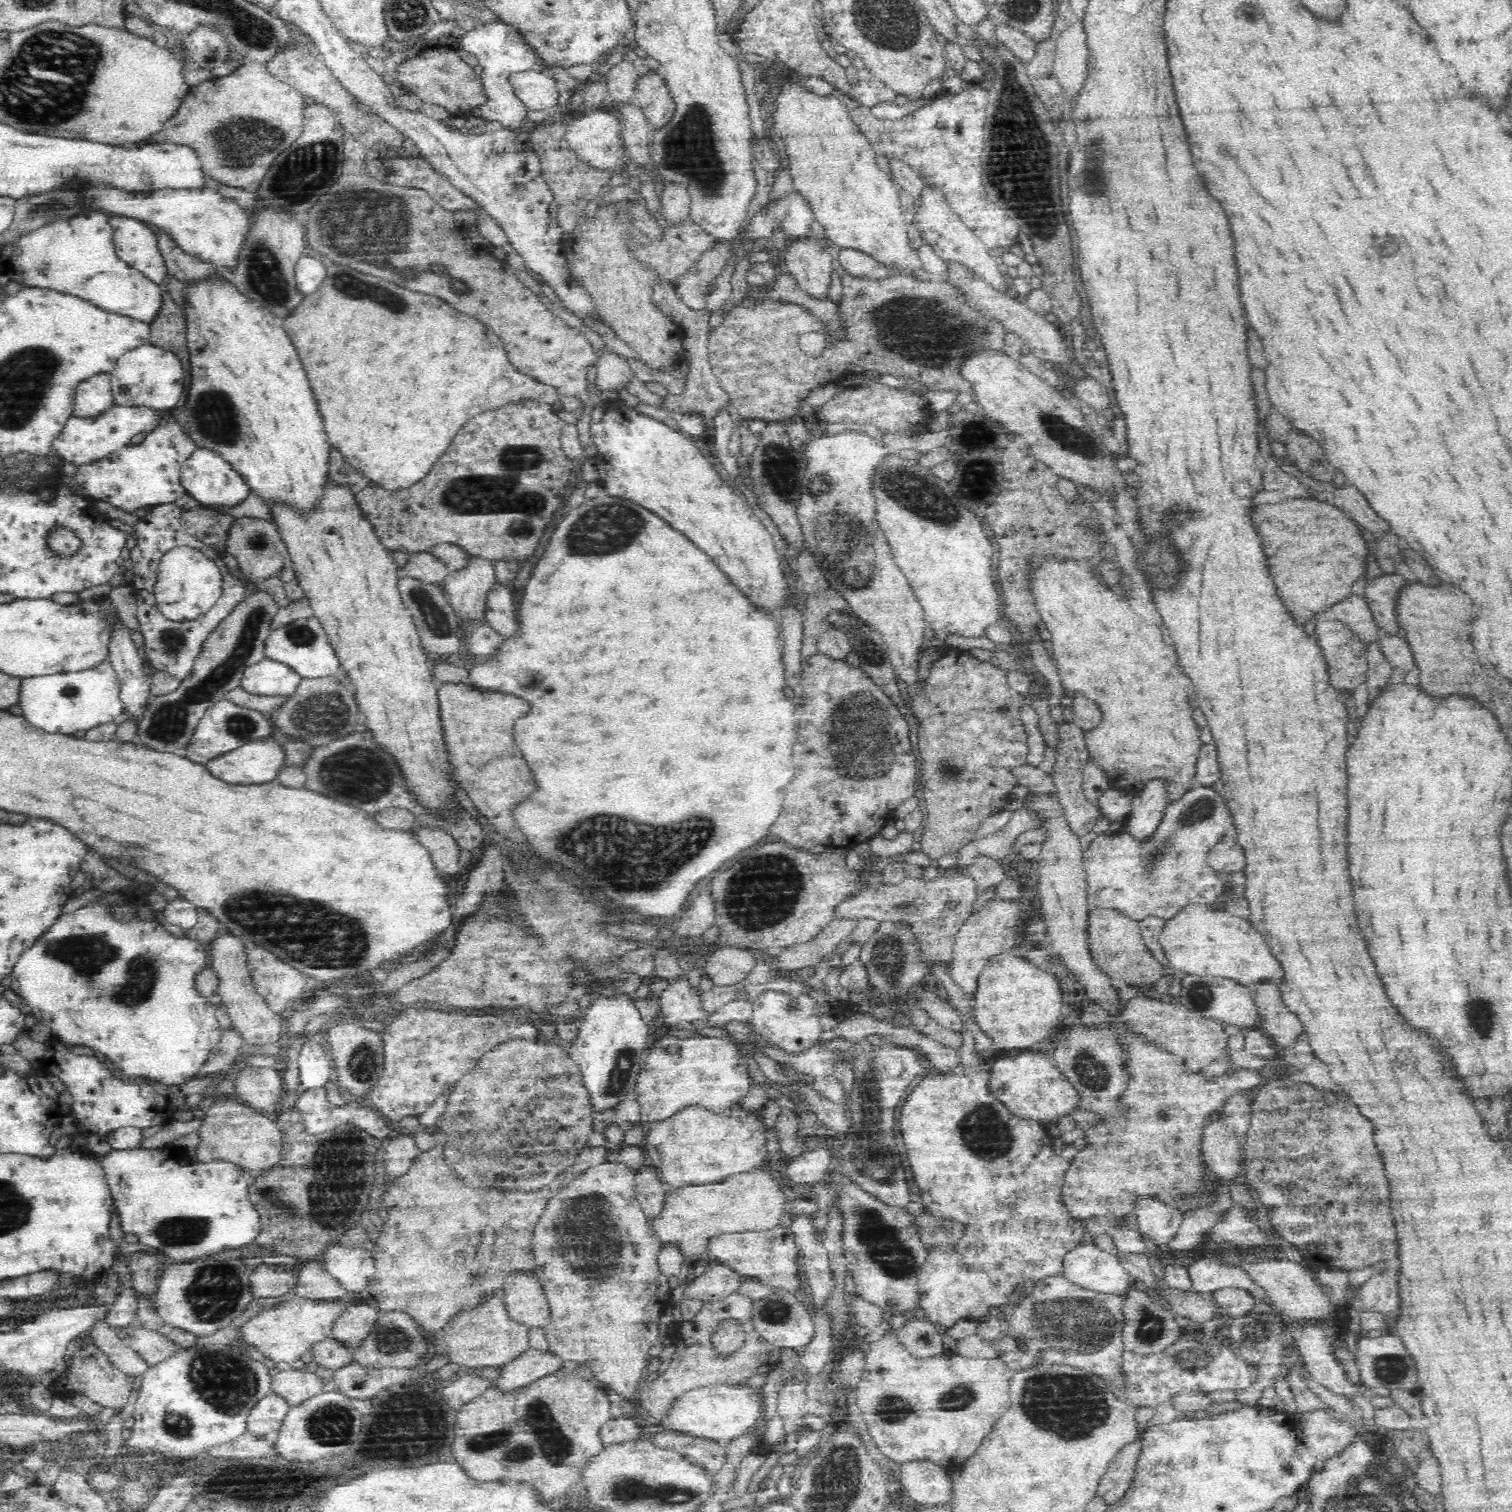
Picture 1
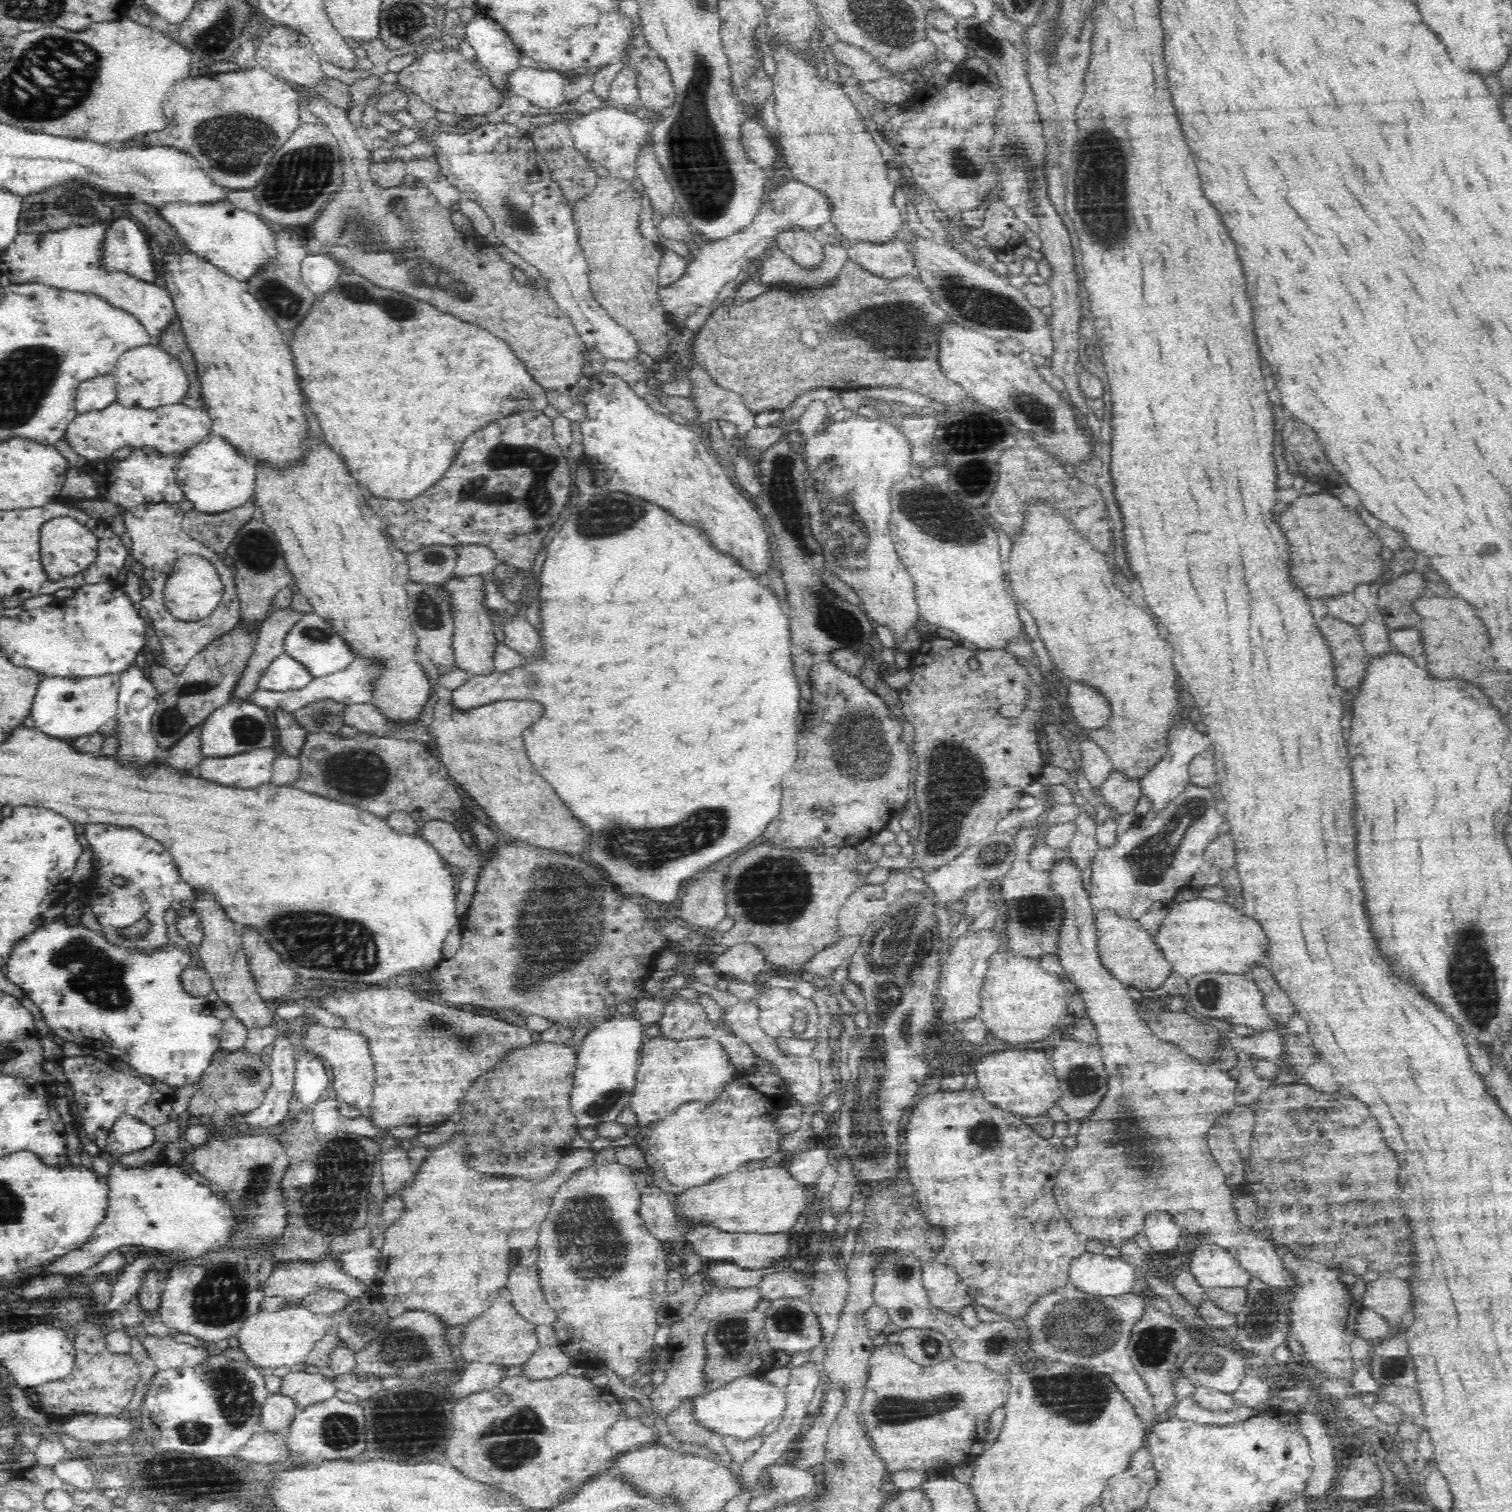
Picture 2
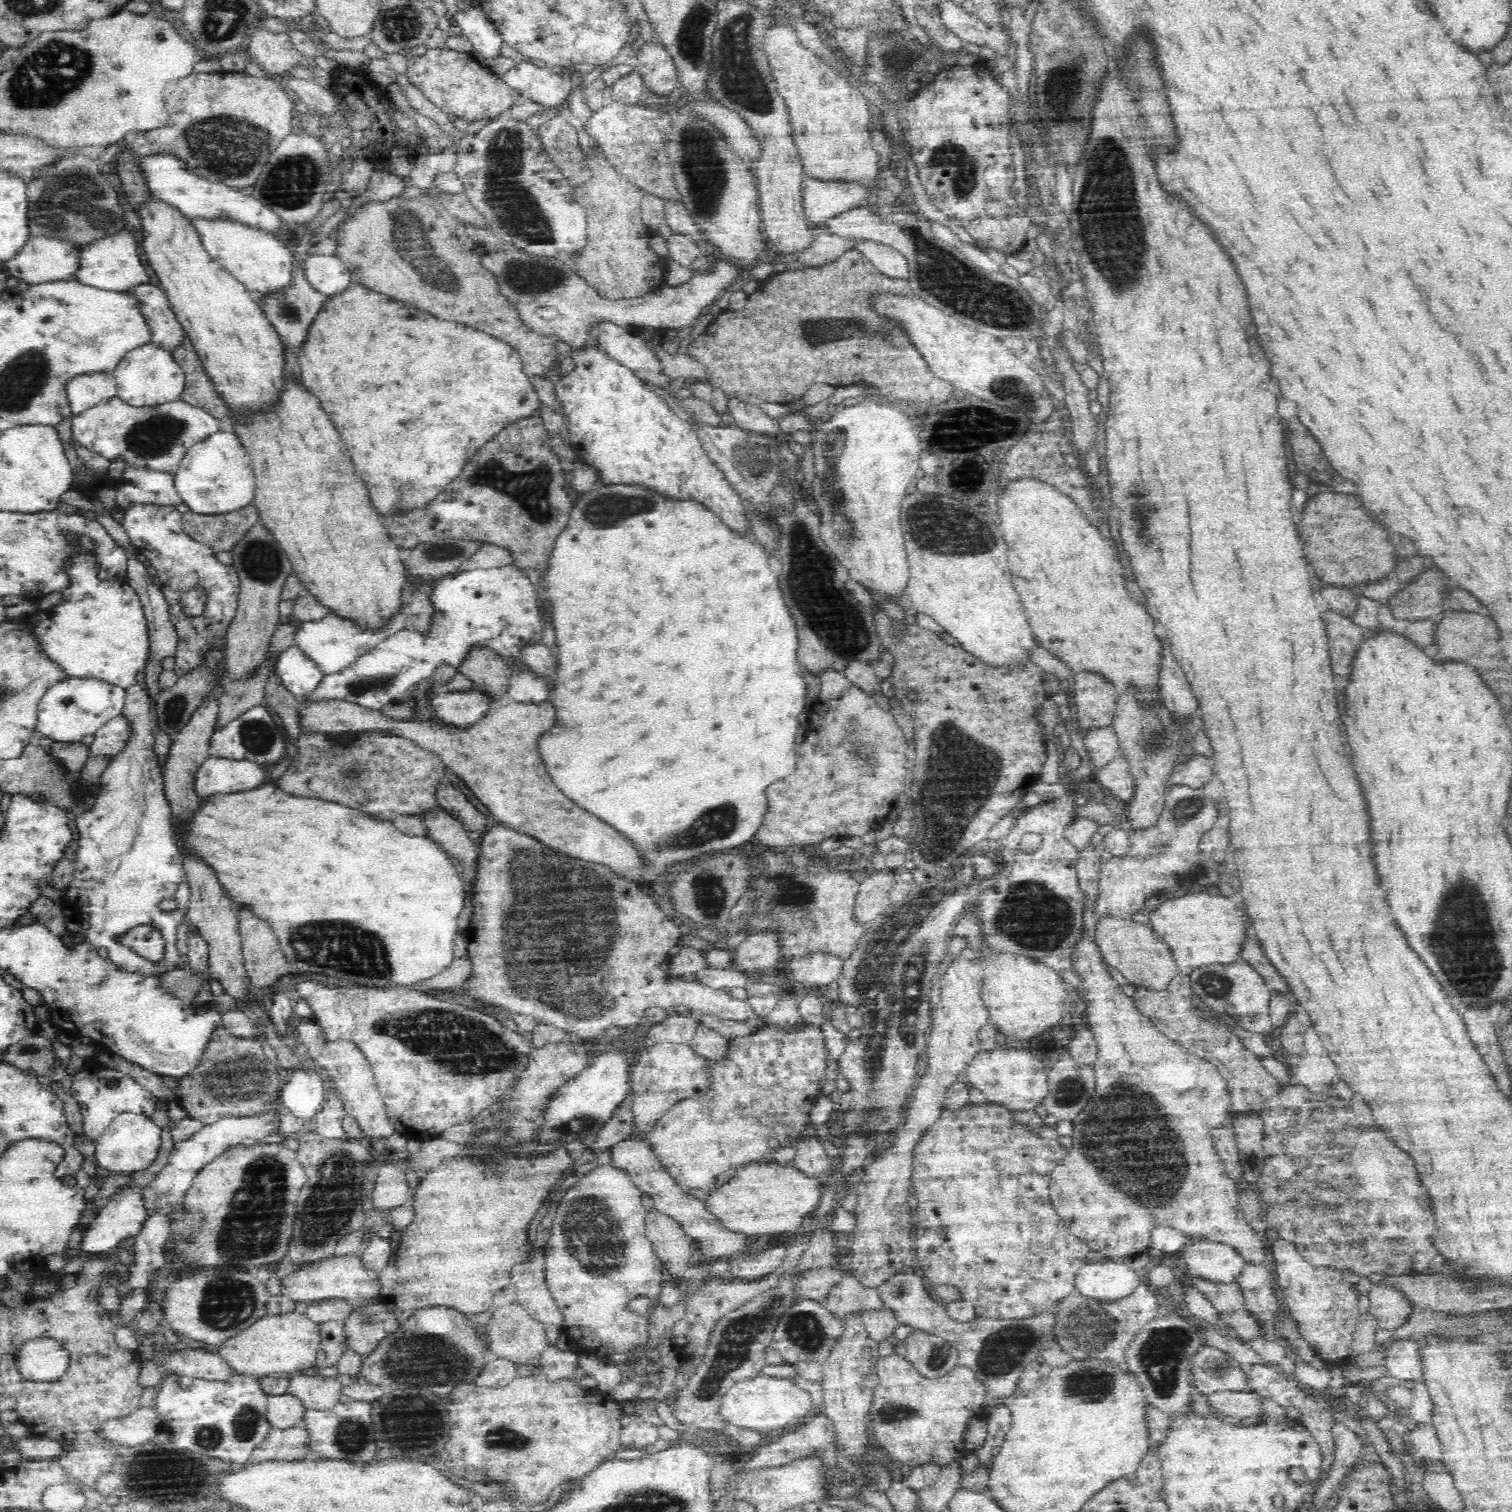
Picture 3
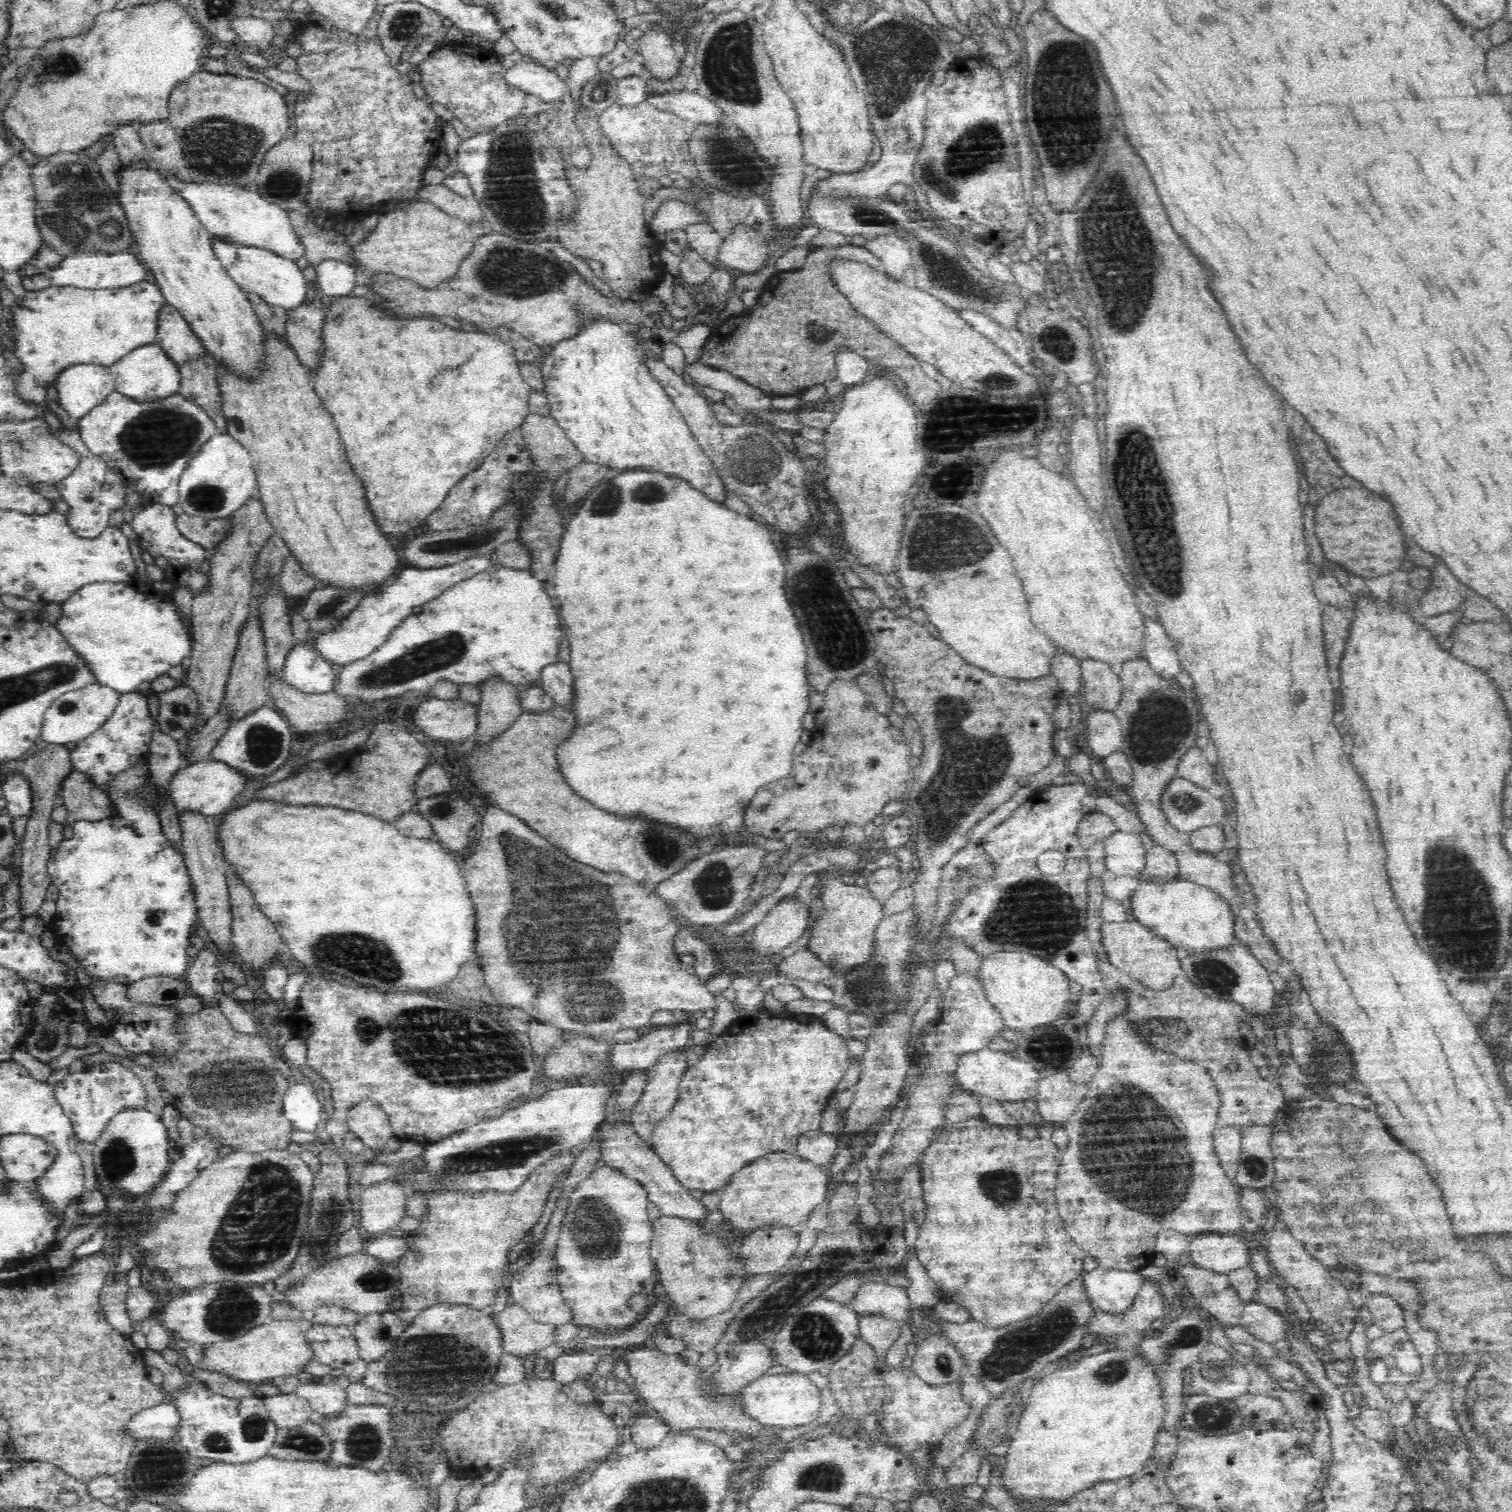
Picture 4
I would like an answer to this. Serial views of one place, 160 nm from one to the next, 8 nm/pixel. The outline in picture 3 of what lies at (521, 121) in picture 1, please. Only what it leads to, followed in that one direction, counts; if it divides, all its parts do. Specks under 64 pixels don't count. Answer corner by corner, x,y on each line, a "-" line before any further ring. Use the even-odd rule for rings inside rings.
474,6
466,12
459,11
453,20
460,26
461,35
468,37
473,50
480,53
484,60
502,56
502,34
482,9

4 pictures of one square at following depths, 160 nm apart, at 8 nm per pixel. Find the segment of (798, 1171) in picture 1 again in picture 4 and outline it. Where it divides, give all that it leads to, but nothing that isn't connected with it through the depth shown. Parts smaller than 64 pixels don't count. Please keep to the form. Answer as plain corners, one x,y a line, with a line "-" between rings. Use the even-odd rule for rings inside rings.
809,1130
798,1137
796,1154
814,1166
830,1168
838,1151
835,1133

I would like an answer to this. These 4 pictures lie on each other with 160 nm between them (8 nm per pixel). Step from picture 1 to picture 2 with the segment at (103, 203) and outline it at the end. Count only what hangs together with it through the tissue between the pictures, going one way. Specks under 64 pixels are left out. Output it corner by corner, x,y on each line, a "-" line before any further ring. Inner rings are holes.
224,197
215,201
168,201
156,208
161,216
178,235
181,246
191,254
205,259
236,281
247,282
255,270
268,259
275,257
275,242
271,224
248,210
236,208
230,199

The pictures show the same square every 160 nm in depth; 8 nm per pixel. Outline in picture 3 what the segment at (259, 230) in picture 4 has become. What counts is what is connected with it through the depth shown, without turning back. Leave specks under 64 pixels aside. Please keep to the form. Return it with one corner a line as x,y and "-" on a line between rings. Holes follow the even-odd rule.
152,153
148,156
138,156
138,159
139,170
151,196
173,210
181,212
186,218
228,217
274,231
274,235
280,237
281,220
267,206
258,204
252,196
244,196
240,190
234,190
224,183
208,180
190,171
190,168
186,167
186,161
172,153

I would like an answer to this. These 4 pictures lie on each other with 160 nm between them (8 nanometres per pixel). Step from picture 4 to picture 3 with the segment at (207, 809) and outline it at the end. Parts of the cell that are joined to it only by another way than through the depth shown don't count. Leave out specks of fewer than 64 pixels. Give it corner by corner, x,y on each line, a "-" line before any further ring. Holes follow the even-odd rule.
208,757
195,776
195,789
199,799
212,793
233,793
262,786
270,777
268,764
252,760
230,760

